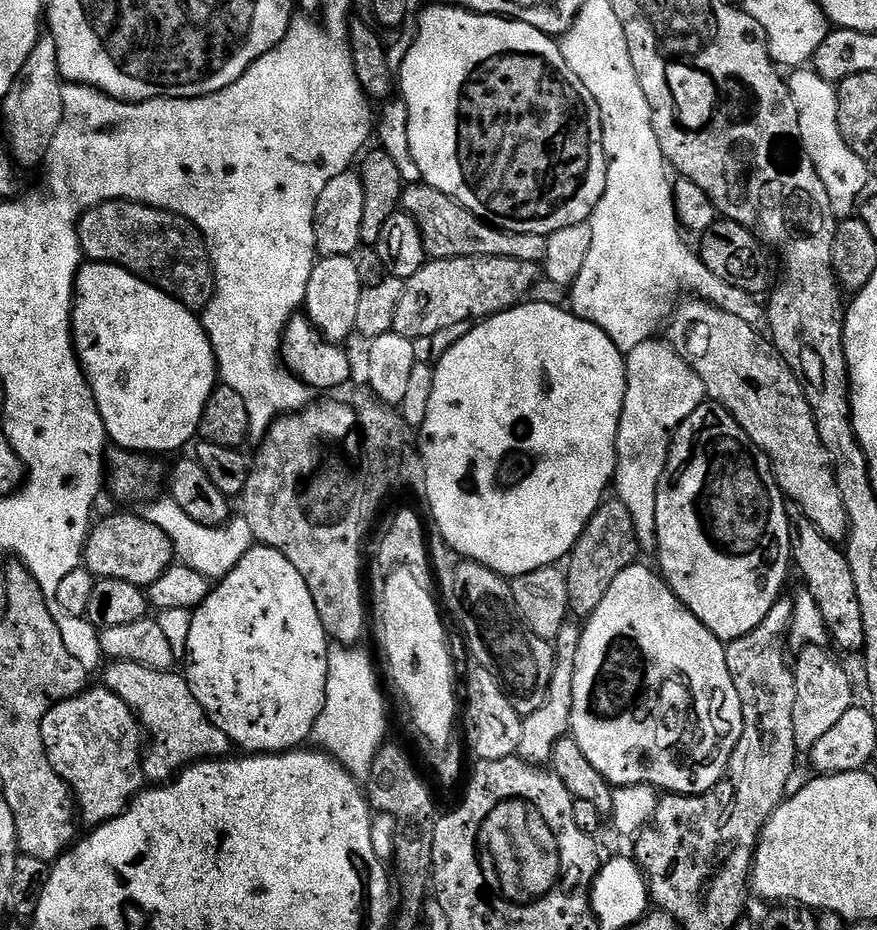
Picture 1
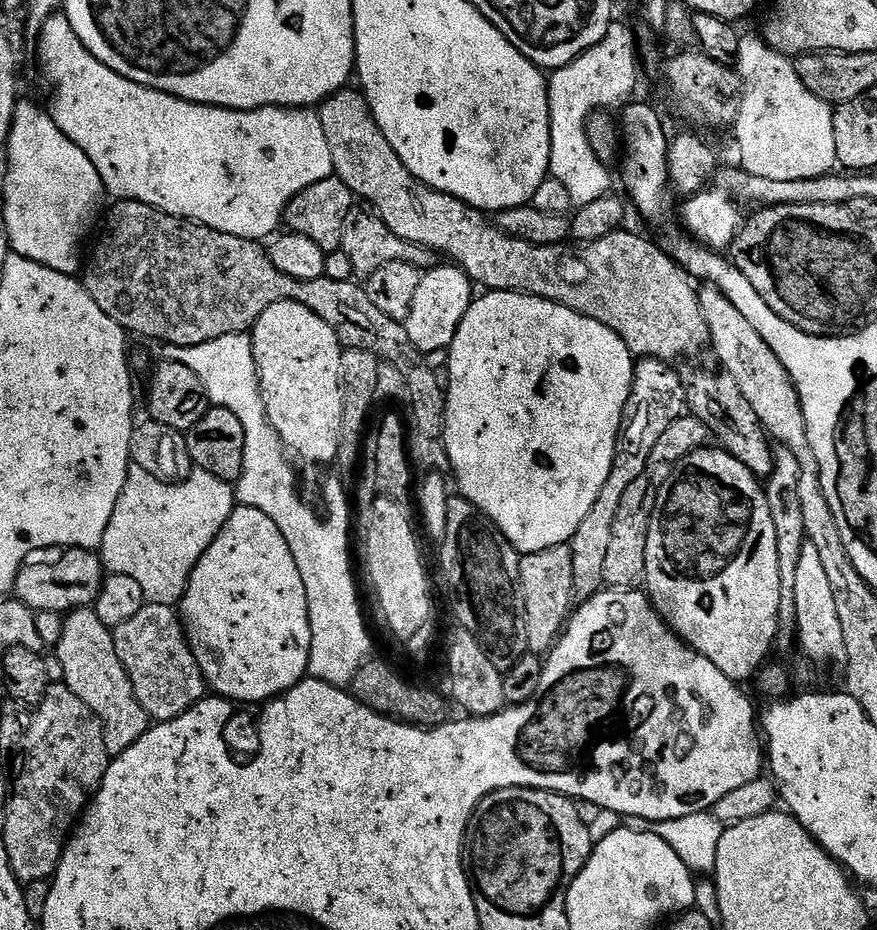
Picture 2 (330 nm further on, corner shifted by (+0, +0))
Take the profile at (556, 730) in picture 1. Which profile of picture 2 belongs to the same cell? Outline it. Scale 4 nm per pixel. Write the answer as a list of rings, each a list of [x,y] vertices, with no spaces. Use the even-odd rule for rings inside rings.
[[[640,358],[635,361],[632,374],[630,398],[624,407],[624,422],[620,425],[620,437],[616,439],[616,453],[610,470],[610,478],[606,478],[606,486],[602,486],[602,494],[598,494],[598,502],[590,506],[590,514],[582,518],[578,530],[574,530],[570,547],[574,558],[574,590],[573,597],[583,602],[595,596],[605,587],[602,565],[606,562],[606,553],[610,547],[610,538],[614,535],[614,517],[618,515],[618,506],[622,502],[622,494],[636,479],[642,470],[646,470],[646,462],[650,462],[650,450],[662,438],[663,432],[686,412],[686,394],[680,381],[679,371],[666,360]]]

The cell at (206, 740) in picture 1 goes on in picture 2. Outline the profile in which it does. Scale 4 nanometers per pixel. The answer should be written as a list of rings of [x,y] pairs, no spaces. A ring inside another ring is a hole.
[[[95,607],[75,608],[64,616],[64,629],[58,646],[54,649],[54,659],[64,671],[63,683],[98,714],[104,727],[106,750],[109,757],[120,756],[150,727],[150,718],[130,686],[130,678],[114,650],[113,629],[107,628],[98,618]]]

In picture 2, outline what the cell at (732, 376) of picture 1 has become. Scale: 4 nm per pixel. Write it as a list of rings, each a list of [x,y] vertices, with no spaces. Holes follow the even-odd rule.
[[[345,86],[339,92],[335,92],[333,96],[329,96],[323,104],[319,105],[318,115],[322,122],[322,130],[326,130],[326,142],[330,146],[330,158],[332,159],[332,171],[334,175],[346,182],[346,186],[350,186],[353,197],[360,196],[365,205],[376,215],[382,218],[382,222],[386,222],[386,226],[390,226],[390,230],[394,230],[394,234],[398,234],[398,238],[402,238],[406,242],[414,242],[423,248],[430,248],[437,254],[445,252],[449,261],[455,262],[459,267],[464,269],[464,273],[470,277],[477,285],[485,284],[485,289],[494,292],[520,292],[524,296],[540,296],[544,300],[552,300],[556,304],[566,306],[570,310],[574,310],[578,314],[582,314],[586,318],[594,318],[594,322],[602,322],[602,326],[606,326],[610,330],[614,330],[614,334],[618,334],[618,338],[622,338],[622,342],[626,342],[626,346],[632,351],[633,357],[636,358],[654,358],[655,360],[666,360],[669,362],[680,362],[685,358],[696,358],[703,348],[709,347],[708,327],[706,326],[706,318],[702,318],[702,310],[700,309],[700,293],[697,285],[693,283],[687,272],[676,263],[671,255],[668,256],[655,244],[652,240],[647,240],[644,236],[635,236],[632,232],[624,232],[625,230],[617,230],[606,234],[606,238],[598,238],[594,242],[584,244],[583,246],[572,246],[576,248],[568,248],[567,243],[551,244],[550,246],[542,246],[541,244],[531,244],[530,242],[522,242],[518,238],[508,236],[479,208],[472,208],[466,202],[462,202],[458,198],[454,198],[445,192],[434,190],[430,186],[426,186],[418,178],[414,178],[414,174],[410,174],[410,170],[406,170],[406,166],[402,162],[402,158],[398,158],[398,154],[394,154],[394,146],[390,146],[390,142],[386,142],[386,134],[382,134],[382,130],[378,126],[378,122],[374,122],[374,114],[370,110],[370,106],[366,102],[363,92],[352,86]]]

